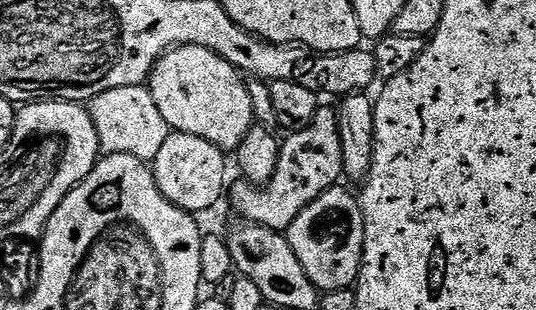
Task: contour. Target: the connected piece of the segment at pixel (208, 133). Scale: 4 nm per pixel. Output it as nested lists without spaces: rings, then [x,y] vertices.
[[[172,48],[154,65],[146,86],[154,97],[154,105],[158,105],[158,113],[166,117],[173,132],[202,137],[202,141],[210,141],[210,145],[225,153],[235,152],[254,125],[245,76],[210,49]]]

